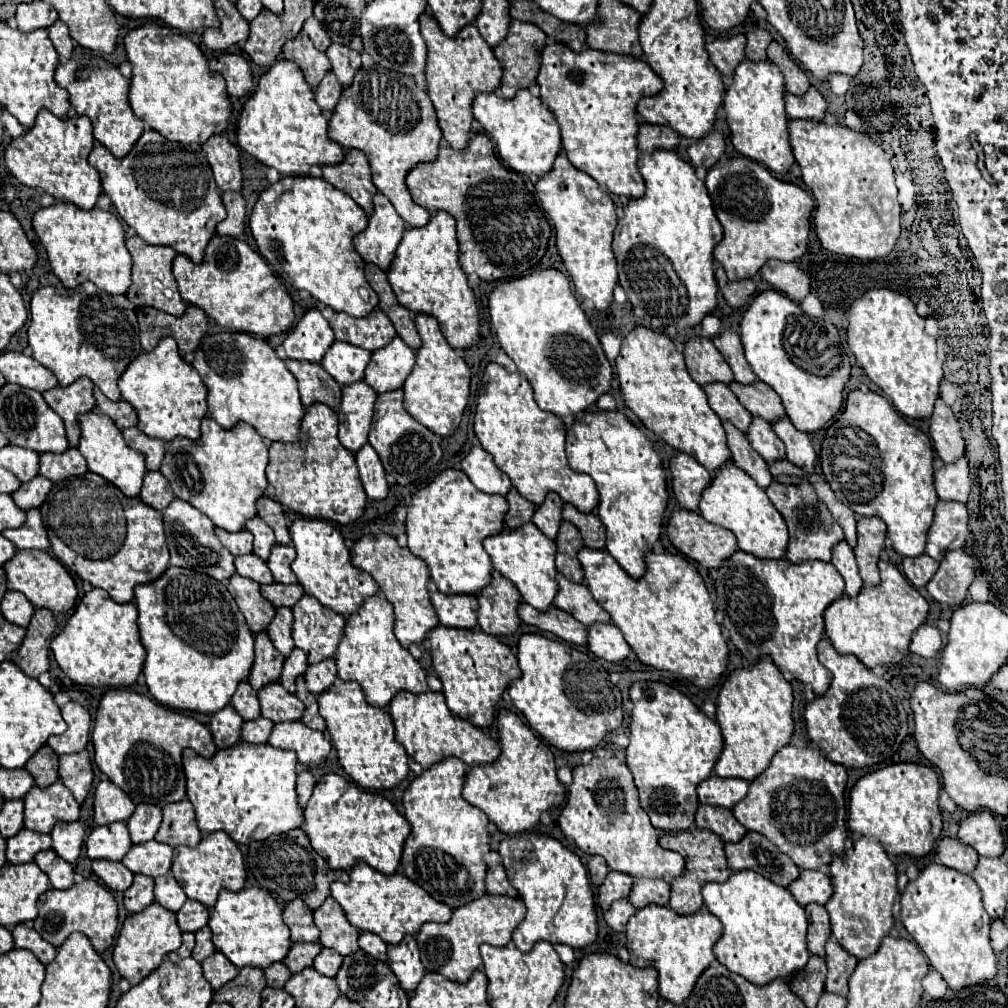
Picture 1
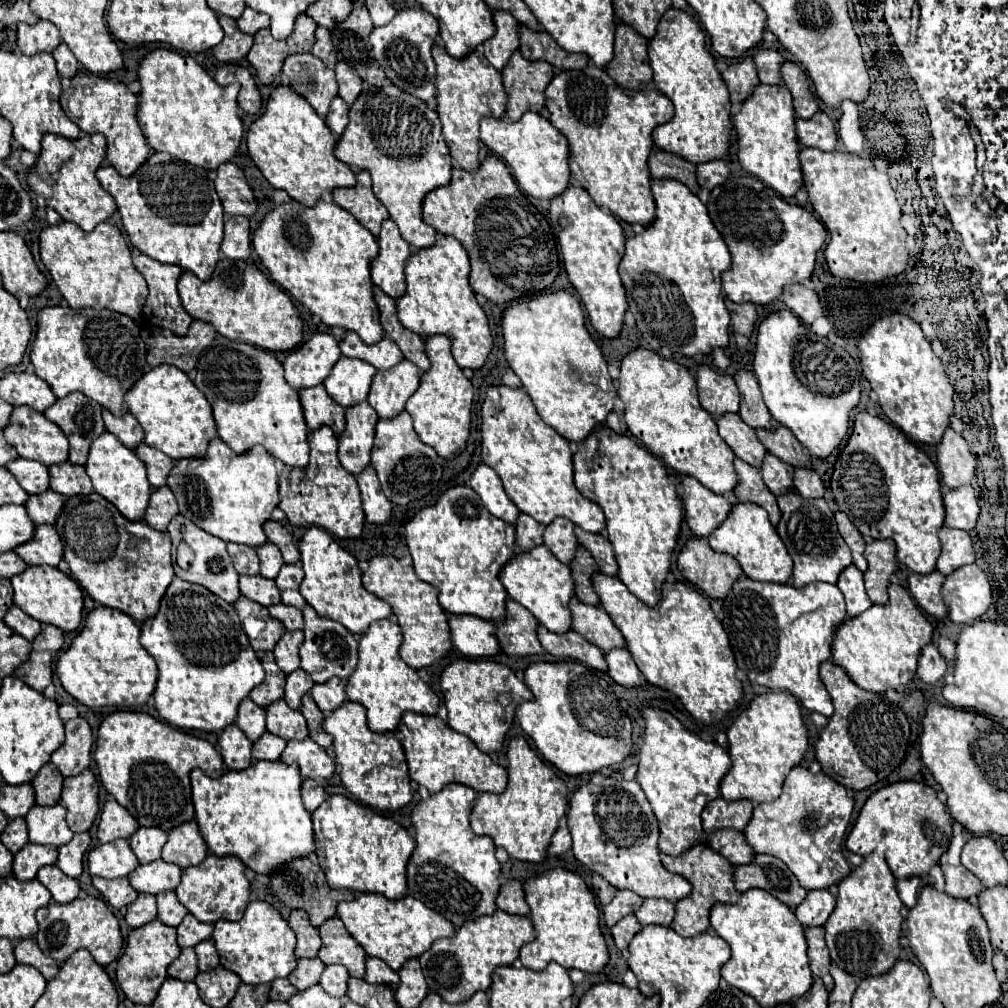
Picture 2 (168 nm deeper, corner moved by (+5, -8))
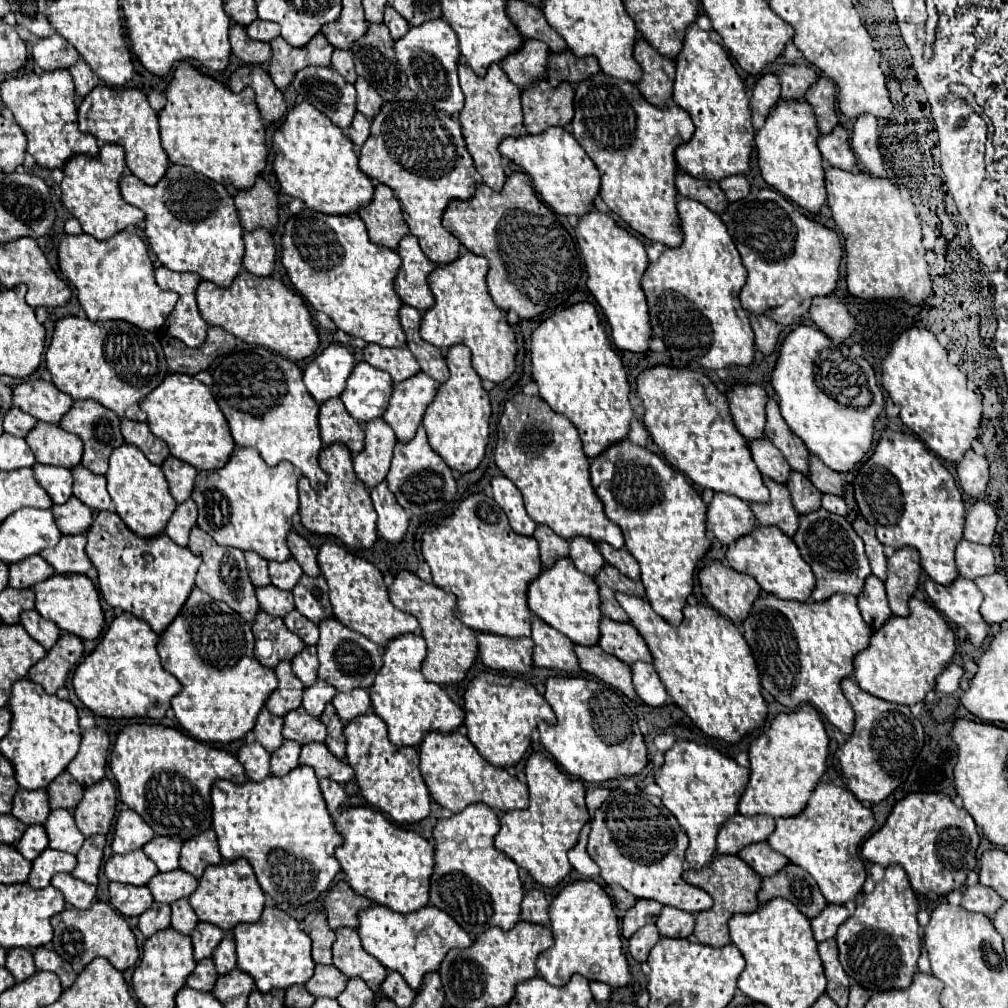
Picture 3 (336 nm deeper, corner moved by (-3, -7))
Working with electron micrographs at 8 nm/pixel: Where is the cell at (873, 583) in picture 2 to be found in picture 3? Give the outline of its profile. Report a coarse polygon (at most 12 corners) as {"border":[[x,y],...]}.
{"border":[[899,548],[887,560],[889,608],[907,616],[907,600],[921,574],[915,548]]}

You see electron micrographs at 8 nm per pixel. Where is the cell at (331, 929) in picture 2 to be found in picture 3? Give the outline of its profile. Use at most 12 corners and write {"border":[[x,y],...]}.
{"border":[[355,928],[335,932],[333,966],[377,992],[387,968],[363,950]]}

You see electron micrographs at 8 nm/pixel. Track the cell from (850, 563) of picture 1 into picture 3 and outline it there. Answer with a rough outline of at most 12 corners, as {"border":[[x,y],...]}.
{"border":[[873,574],[865,578],[859,600],[871,630],[891,616],[885,586]]}

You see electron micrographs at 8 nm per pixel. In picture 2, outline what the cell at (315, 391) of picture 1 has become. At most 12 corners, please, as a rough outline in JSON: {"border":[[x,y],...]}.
{"border":[[325,387],[299,391],[311,431],[327,425],[345,429],[345,409],[329,399]]}

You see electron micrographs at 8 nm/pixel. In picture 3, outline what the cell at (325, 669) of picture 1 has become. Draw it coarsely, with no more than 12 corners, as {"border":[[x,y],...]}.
{"border":[[365,688],[337,692],[333,706],[343,724],[371,710]]}

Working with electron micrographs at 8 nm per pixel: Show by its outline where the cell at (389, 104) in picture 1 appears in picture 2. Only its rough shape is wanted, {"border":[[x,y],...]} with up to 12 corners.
{"border":[[389,85],[349,109],[337,159],[365,169],[413,249],[453,161],[437,111]]}

